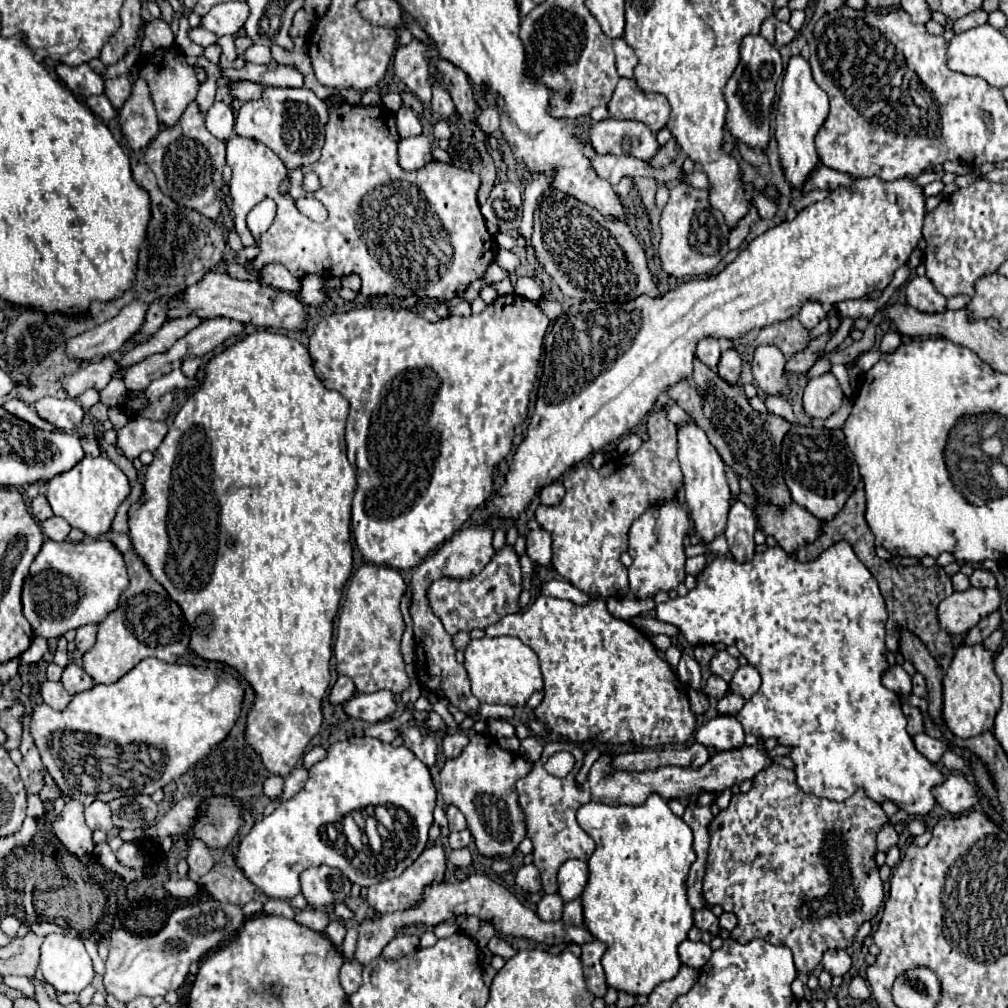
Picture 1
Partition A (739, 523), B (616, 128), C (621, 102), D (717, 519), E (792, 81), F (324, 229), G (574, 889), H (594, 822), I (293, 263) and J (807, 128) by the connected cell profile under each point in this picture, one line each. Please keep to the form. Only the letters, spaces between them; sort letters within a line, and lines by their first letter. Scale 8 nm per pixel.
A
B
C
D
E J
F I
G
H

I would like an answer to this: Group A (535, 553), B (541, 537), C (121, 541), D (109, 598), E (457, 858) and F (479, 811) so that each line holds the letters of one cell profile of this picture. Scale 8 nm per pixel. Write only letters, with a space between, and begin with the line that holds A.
A B
C
D
E
F

